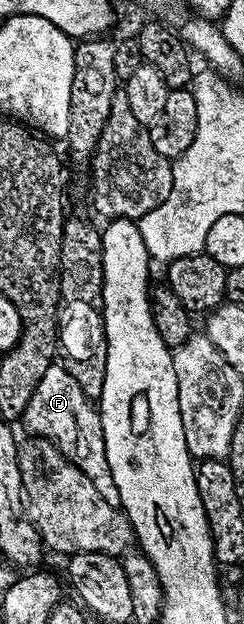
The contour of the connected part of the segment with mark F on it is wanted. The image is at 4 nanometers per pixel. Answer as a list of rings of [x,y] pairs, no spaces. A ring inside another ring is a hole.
[[[55,362],[44,371],[35,392],[28,399],[28,406],[24,410],[21,423],[26,423],[27,433],[43,440],[53,440],[54,445],[64,453],[100,490],[100,498],[104,502],[120,505],[120,490],[116,490],[116,481],[112,479],[112,470],[108,466],[108,454],[104,446],[102,433],[102,417],[99,409],[86,397],[84,390],[76,386],[76,378],[68,374],[61,363]]]

